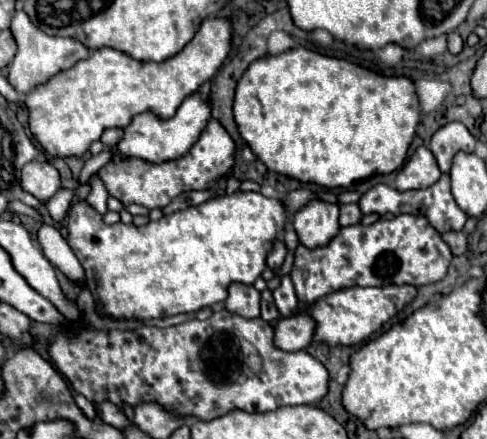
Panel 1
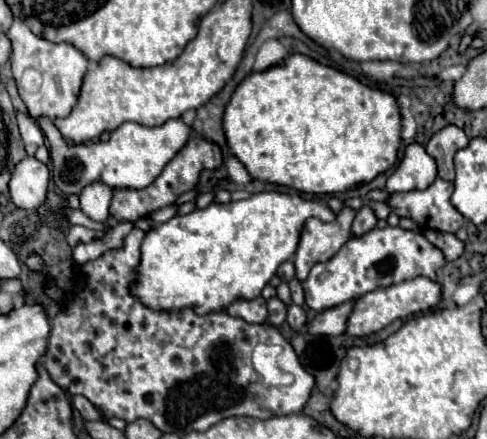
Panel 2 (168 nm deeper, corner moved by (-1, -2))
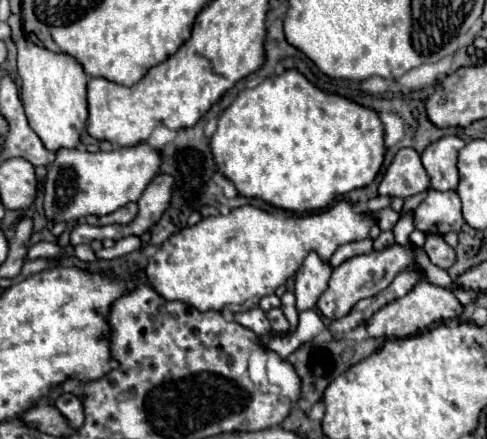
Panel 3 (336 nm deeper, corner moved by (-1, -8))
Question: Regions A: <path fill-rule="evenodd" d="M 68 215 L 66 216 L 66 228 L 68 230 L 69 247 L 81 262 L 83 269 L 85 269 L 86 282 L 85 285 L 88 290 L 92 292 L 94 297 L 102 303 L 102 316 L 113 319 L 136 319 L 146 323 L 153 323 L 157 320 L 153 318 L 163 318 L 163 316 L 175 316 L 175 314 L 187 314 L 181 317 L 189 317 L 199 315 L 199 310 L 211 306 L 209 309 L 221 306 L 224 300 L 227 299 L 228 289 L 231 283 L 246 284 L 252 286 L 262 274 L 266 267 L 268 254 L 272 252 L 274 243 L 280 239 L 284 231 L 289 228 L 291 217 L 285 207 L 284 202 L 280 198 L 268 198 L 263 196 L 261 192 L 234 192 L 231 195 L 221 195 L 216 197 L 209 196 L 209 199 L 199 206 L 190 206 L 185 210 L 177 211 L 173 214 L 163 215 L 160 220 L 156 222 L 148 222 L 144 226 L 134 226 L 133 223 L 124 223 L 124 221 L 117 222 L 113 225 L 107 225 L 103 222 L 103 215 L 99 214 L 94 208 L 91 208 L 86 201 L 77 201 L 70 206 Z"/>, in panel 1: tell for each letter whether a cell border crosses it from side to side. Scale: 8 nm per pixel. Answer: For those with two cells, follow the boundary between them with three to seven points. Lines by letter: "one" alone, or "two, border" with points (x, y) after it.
A: one

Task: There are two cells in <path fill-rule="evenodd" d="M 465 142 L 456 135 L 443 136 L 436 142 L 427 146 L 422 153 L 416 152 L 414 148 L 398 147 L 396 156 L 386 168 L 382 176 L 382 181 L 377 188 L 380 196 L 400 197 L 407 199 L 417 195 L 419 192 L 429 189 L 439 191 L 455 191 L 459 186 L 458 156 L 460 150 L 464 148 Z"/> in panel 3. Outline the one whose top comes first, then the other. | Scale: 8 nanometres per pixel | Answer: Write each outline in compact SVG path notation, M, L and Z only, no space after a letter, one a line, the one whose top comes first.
M456 135L443 136L421 153L429 189L455 191L459 186L458 156L465 142Z
M398 147L395 151L396 156L386 168L377 194L407 199L428 191L429 178L421 162L421 153L410 147Z

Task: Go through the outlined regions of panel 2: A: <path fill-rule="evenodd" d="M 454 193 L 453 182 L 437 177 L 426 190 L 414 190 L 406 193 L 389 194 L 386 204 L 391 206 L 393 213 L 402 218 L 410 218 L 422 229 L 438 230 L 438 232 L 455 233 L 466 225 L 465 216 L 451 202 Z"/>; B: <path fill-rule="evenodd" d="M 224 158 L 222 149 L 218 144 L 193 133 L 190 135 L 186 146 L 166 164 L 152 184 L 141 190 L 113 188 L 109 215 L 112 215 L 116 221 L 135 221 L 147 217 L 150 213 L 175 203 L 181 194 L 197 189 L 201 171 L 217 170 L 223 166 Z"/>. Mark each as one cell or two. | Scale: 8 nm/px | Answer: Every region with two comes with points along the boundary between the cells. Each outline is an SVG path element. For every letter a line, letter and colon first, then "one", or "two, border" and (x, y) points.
A: one
B: one

